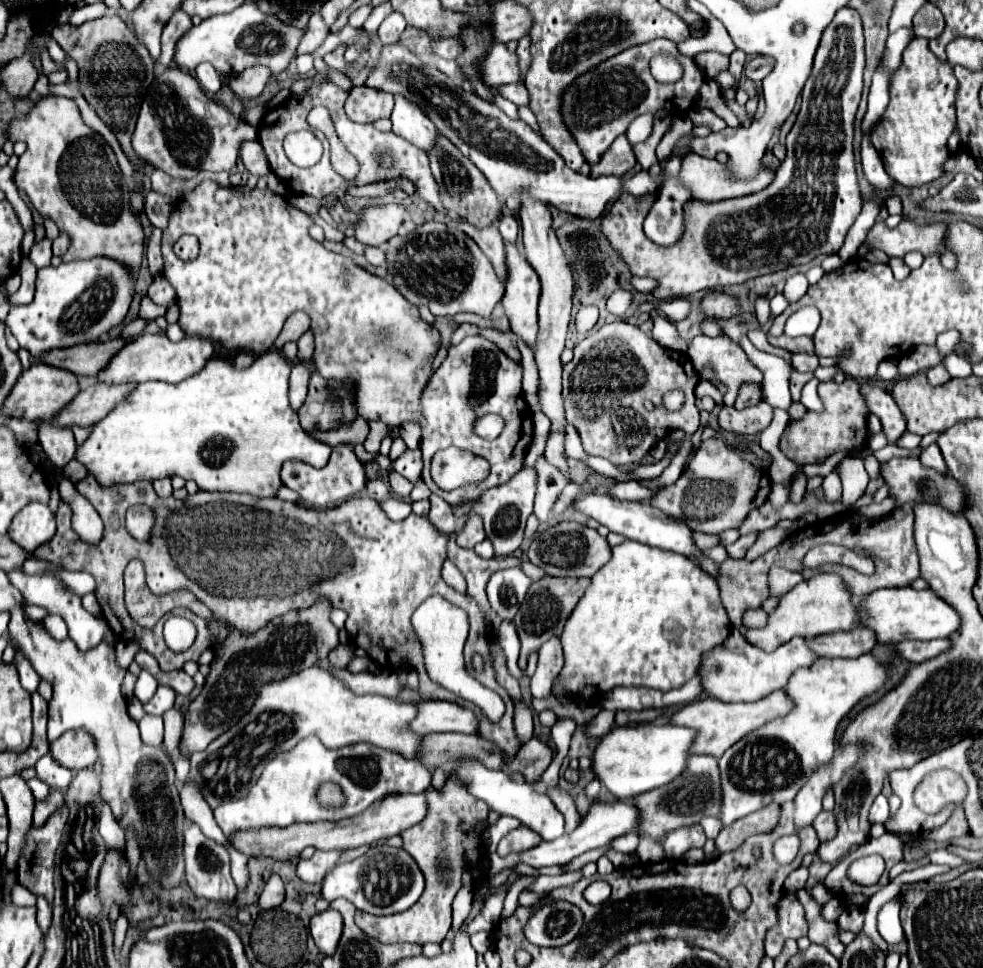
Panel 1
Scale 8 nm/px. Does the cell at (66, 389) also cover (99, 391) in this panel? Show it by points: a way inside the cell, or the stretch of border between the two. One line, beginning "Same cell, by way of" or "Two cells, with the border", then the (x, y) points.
Two cells, with the border (53, 422), (54, 418), (80, 393), (81, 385), (79, 384), (78, 377)

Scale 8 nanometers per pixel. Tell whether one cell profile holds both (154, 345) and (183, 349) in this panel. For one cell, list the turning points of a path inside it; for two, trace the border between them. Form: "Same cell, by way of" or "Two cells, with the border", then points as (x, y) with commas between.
Same cell, by way of (169, 352)

